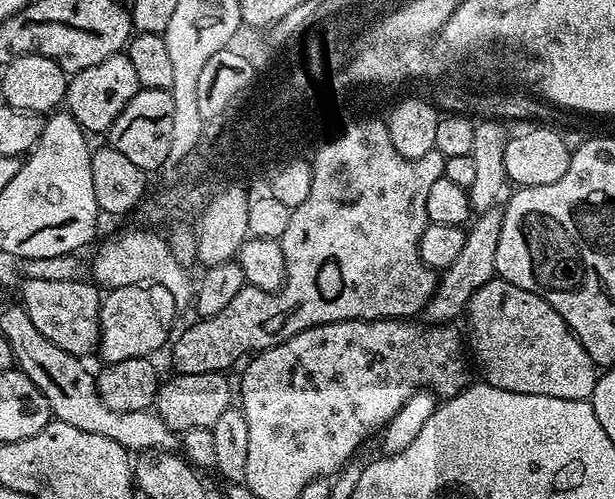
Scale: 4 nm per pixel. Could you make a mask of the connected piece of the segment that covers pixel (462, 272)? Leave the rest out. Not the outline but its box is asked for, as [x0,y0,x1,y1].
[426,208,503,323]

